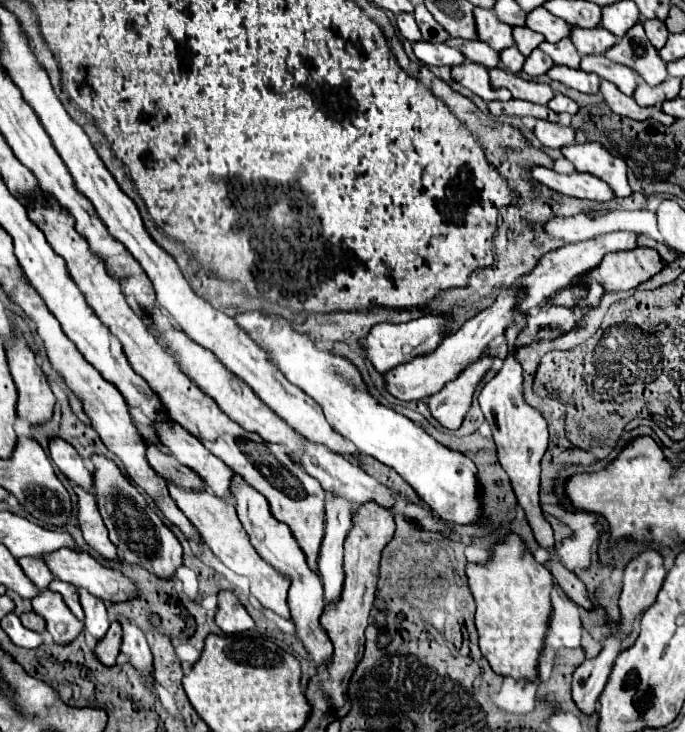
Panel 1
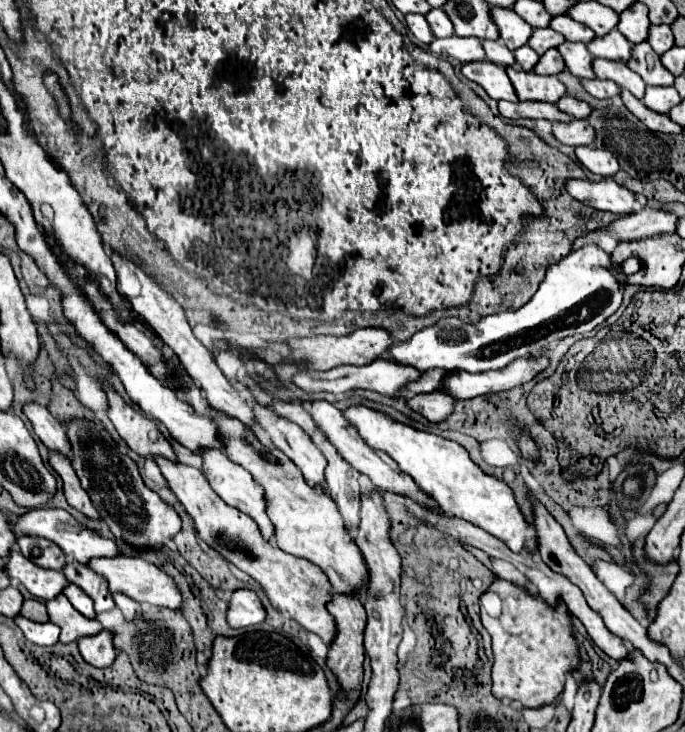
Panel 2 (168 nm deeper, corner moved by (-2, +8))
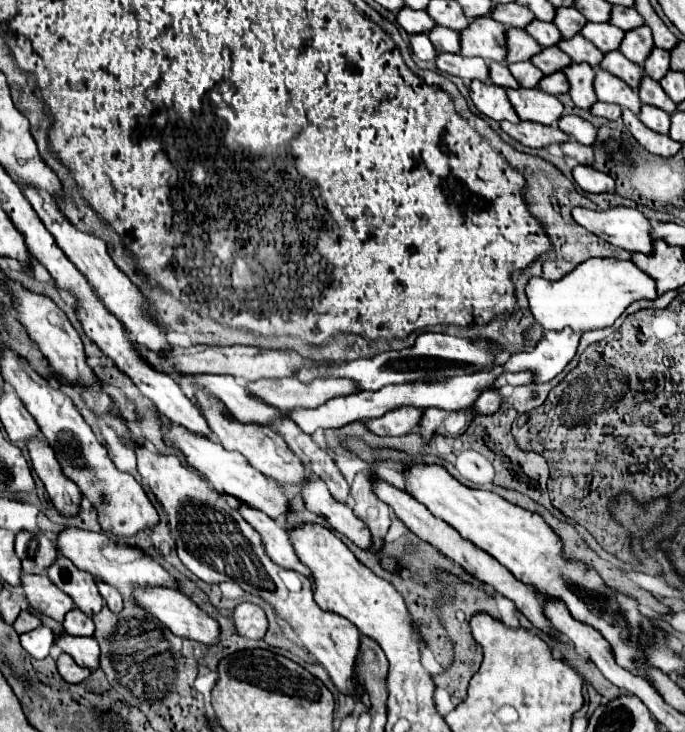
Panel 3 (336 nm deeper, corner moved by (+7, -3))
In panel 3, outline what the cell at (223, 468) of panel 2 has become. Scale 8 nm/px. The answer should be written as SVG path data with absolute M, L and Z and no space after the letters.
M247 503L239 505L239 513L261 535L263 549L265 549L265 553L269 555L269 559L273 563L277 563L279 567L285 567L285 569L299 571L305 577L309 577L309 569L299 563L299 559L297 559L297 555L295 555L295 551L293 551L293 547L289 543L287 531L283 527L279 527L275 519L267 517L263 511L259 511L255 507L249 507Z

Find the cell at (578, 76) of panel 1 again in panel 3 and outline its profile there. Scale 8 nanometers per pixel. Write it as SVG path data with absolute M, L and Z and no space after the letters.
M597 101L597 103L591 105L591 113L599 115L599 117L607 117L607 119L619 119L621 117L621 107L617 103Z

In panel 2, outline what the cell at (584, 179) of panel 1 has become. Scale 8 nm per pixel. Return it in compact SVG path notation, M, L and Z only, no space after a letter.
M568 180L566 190L574 200L602 212L612 212L620 216L634 212L634 202L636 202L634 192L616 184L614 180L602 180L602 182Z

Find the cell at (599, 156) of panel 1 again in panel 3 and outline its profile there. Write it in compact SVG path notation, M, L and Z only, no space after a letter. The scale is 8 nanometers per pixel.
M577 165L573 169L573 179L583 191L591 191L591 193L603 193L615 189L615 181L607 173L597 171L595 167L589 165Z

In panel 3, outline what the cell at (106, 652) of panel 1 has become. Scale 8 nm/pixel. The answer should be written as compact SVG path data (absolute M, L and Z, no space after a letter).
M61 653L59 659L57 659L57 667L61 671L61 677L67 681L67 683L81 683L83 679L87 679L91 675L91 669L87 667L79 667L73 657Z

